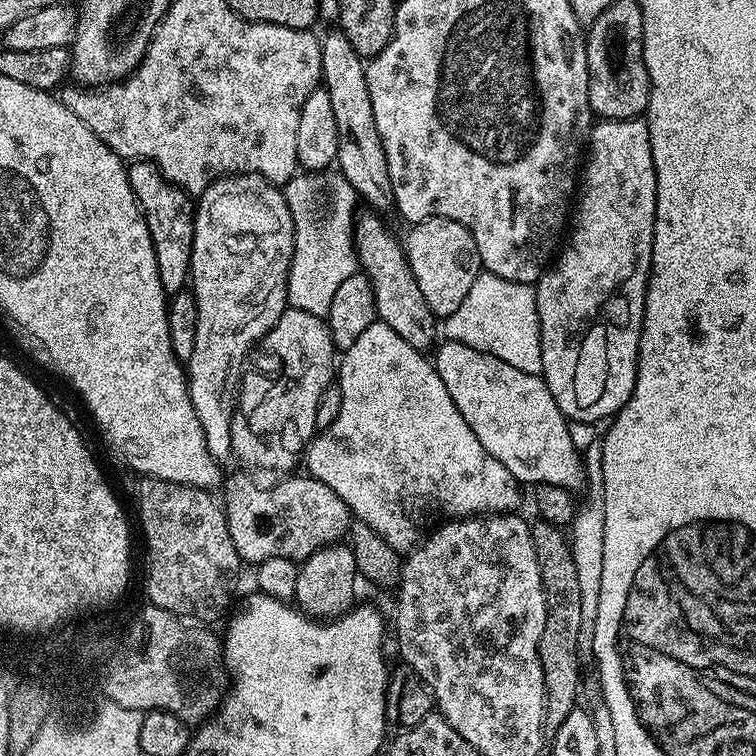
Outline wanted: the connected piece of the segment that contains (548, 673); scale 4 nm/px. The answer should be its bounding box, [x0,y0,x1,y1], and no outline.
[531,522,586,734]

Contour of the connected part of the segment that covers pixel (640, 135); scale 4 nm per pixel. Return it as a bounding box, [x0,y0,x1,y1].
[535,118,656,421]

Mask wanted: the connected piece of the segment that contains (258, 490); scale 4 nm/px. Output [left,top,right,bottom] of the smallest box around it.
[222,471,354,562]

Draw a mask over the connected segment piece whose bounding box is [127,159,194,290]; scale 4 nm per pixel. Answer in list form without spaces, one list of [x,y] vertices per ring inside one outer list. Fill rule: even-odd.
[[[139,159],[129,163],[127,169],[132,192],[144,211],[144,221],[148,223],[152,235],[152,245],[156,251],[156,261],[160,267],[160,278],[164,287],[168,290],[183,289],[189,283],[192,271],[193,201],[183,188],[166,179],[151,160]]]

